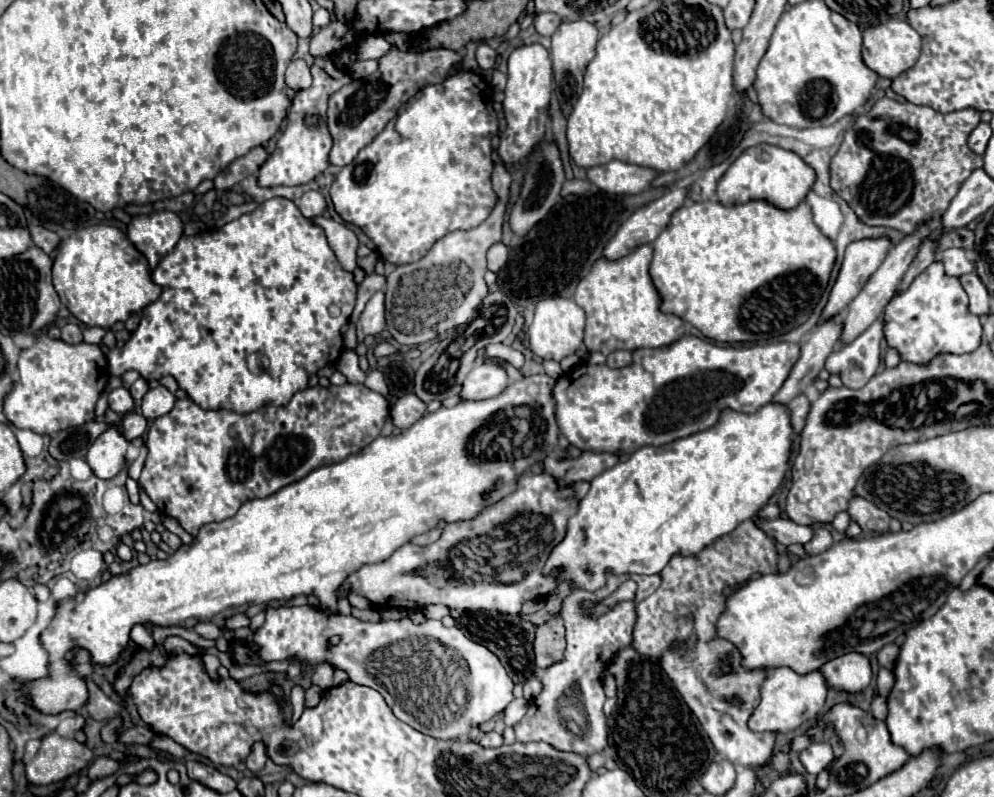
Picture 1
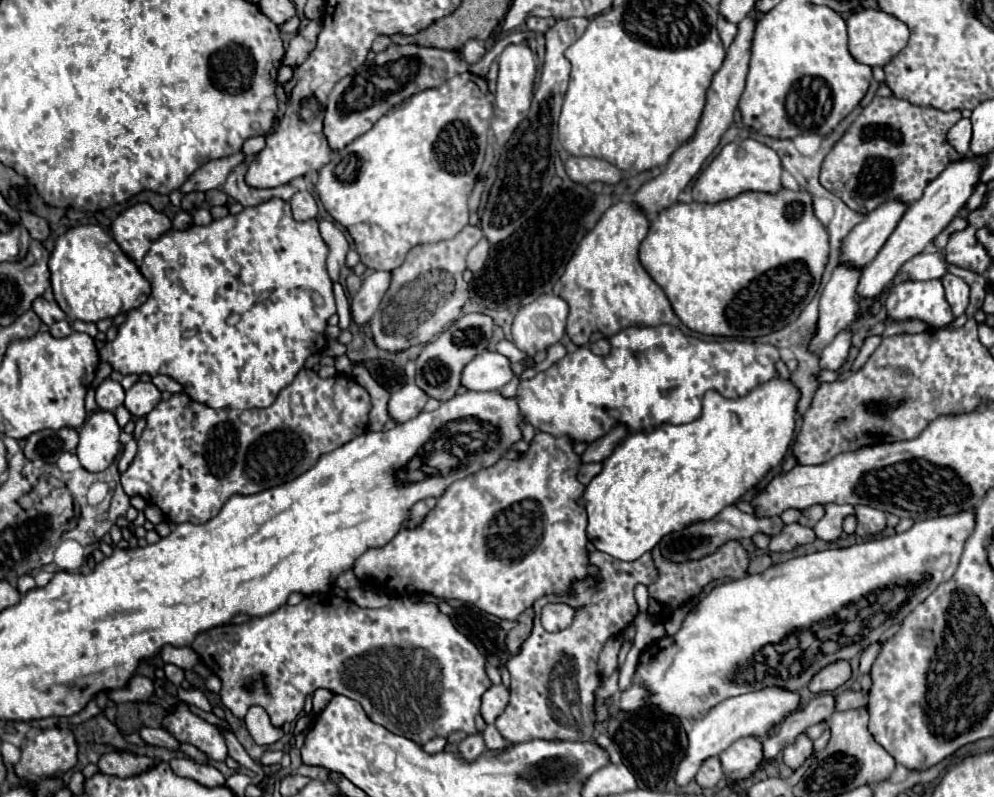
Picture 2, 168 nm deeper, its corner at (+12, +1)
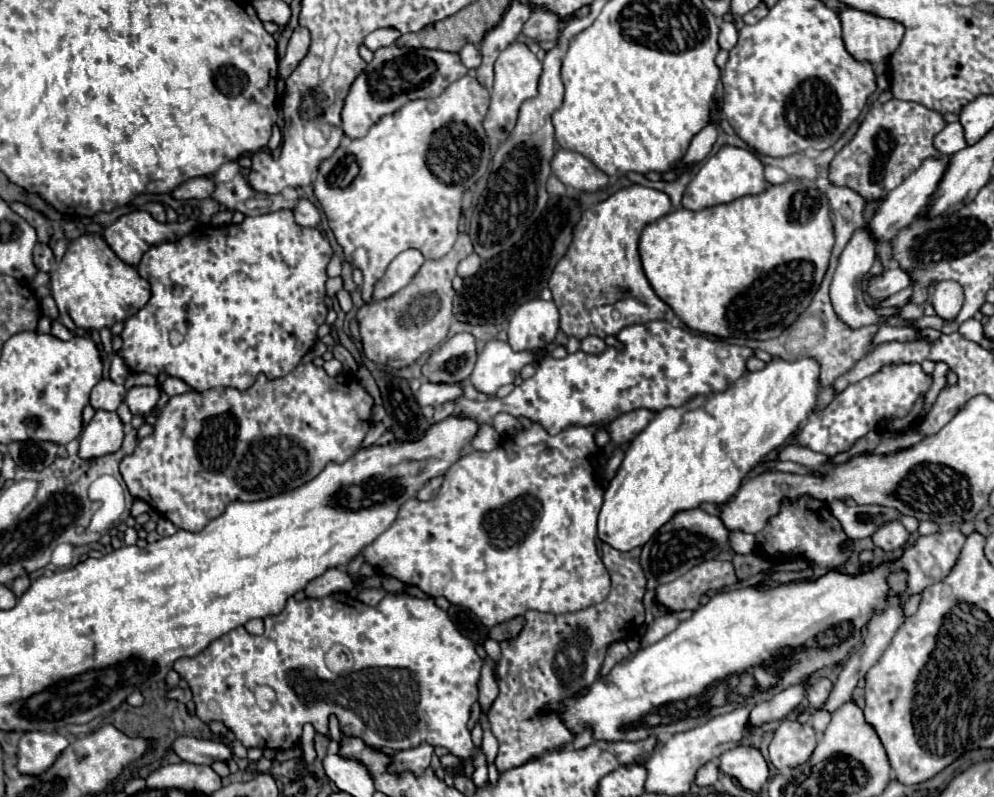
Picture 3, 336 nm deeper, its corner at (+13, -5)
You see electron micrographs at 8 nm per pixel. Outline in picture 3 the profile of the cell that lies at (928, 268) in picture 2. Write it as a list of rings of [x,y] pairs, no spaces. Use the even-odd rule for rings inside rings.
[[[893,267],[893,269],[881,273],[879,277],[871,279],[871,283],[869,283],[869,293],[871,293],[875,299],[885,299],[885,297],[895,295],[897,291],[909,287],[911,281],[913,281],[913,279],[911,279],[911,275],[909,275],[905,269]]]

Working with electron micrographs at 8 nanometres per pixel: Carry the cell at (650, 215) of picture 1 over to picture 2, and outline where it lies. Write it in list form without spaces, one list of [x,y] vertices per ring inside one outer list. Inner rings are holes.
[[[756,11],[748,13],[740,23],[738,23],[738,35],[734,39],[734,43],[728,47],[726,51],[726,59],[724,59],[724,65],[720,67],[720,71],[714,75],[712,79],[712,85],[708,89],[708,95],[706,95],[706,107],[702,111],[702,119],[696,127],[696,133],[694,137],[684,143],[682,147],[678,147],[678,151],[674,151],[674,155],[670,157],[666,169],[650,179],[648,183],[644,183],[638,193],[634,195],[634,203],[646,211],[650,217],[656,215],[660,211],[660,207],[670,207],[672,203],[676,203],[678,199],[678,193],[696,177],[696,173],[700,171],[702,163],[710,157],[710,153],[718,147],[720,143],[720,137],[722,133],[730,127],[732,119],[734,119],[734,111],[736,111],[736,105],[738,105],[738,99],[744,91],[744,79],[748,75],[748,59],[750,59],[750,45],[752,45],[752,35],[754,35],[754,27],[756,27],[756,21],[754,21],[754,15]]]

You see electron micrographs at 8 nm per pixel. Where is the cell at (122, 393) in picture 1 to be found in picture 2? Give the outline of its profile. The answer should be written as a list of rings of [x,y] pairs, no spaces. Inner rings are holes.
[[[104,379],[102,385],[96,389],[96,403],[104,411],[114,411],[124,403],[124,389],[118,381]]]

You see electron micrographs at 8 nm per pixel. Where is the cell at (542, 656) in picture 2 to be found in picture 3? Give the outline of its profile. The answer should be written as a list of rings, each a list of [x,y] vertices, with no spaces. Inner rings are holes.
[[[603,545],[601,559],[603,559],[605,569],[611,575],[611,593],[603,603],[575,611],[575,613],[565,613],[565,615],[529,611],[525,613],[527,623],[523,631],[513,641],[501,643],[501,659],[497,663],[499,697],[495,699],[489,711],[489,725],[491,725],[493,735],[499,741],[499,755],[495,761],[499,773],[505,769],[523,765],[525,761],[529,761],[529,757],[539,757],[541,753],[549,749],[561,749],[573,743],[575,733],[561,719],[561,713],[565,709],[565,699],[585,695],[599,675],[607,647],[613,641],[635,635],[643,625],[645,611],[643,611],[641,599],[645,595],[647,577],[641,569],[639,555],[641,555],[641,549],[633,549],[629,553],[617,553],[617,549],[609,549],[609,545]]]

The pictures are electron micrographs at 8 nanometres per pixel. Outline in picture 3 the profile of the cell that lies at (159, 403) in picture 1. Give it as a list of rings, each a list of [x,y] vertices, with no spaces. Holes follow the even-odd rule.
[[[133,387],[125,395],[125,403],[129,405],[133,415],[149,415],[155,411],[159,401],[159,387]]]

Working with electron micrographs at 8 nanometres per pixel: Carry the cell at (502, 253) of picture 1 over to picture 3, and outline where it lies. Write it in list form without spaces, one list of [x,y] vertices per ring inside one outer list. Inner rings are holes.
[[[471,253],[469,257],[465,257],[461,263],[459,263],[459,267],[457,267],[457,275],[459,277],[471,277],[473,273],[477,273],[477,269],[481,267],[481,257],[477,255],[477,253]]]

